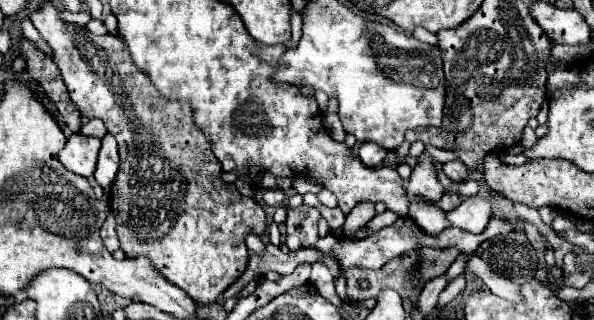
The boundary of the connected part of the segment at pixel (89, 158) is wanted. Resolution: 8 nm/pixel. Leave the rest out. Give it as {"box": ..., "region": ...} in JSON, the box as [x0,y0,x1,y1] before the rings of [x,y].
{"box":[59,134,101,178],"region":[[[73,134],[67,140],[65,148],[59,152],[59,160],[73,174],[89,178],[95,172],[99,146],[101,146],[99,138],[91,138],[91,136],[83,136],[83,134]]]}

